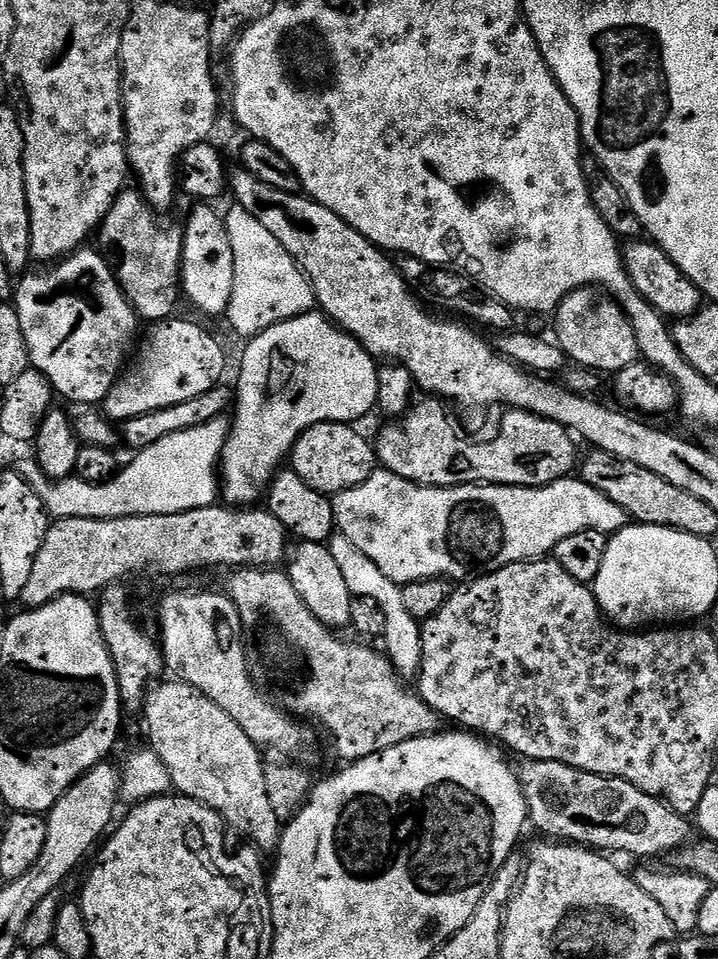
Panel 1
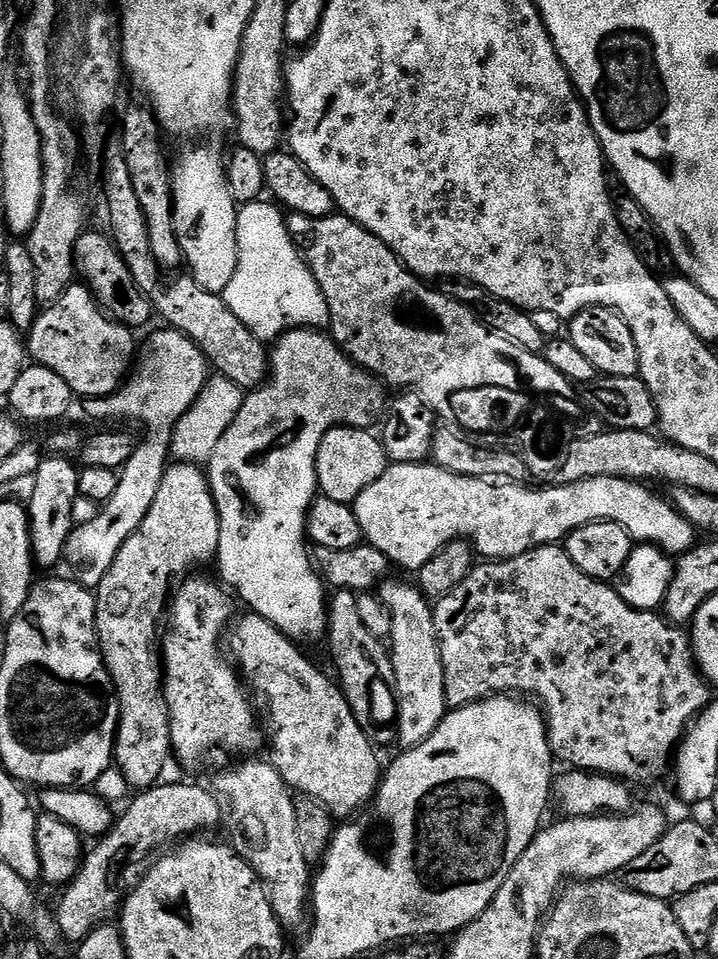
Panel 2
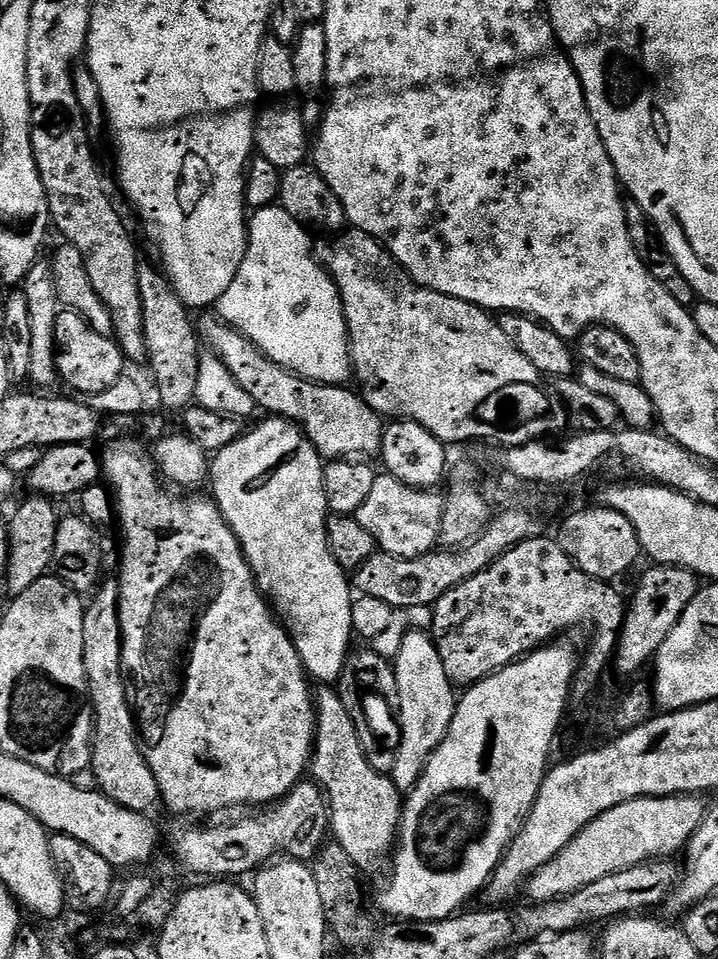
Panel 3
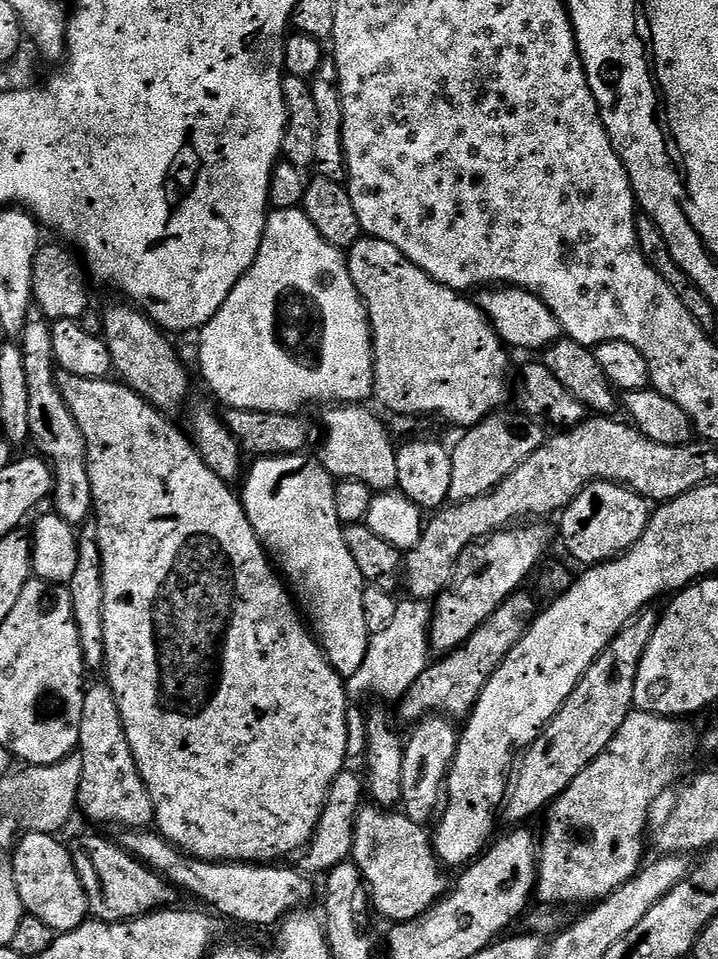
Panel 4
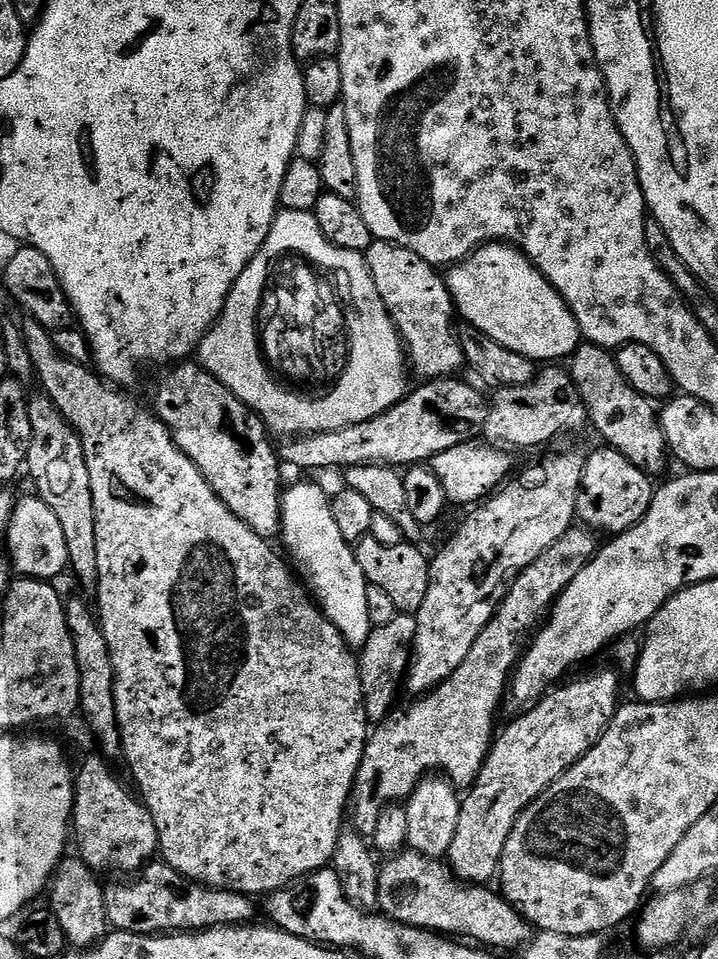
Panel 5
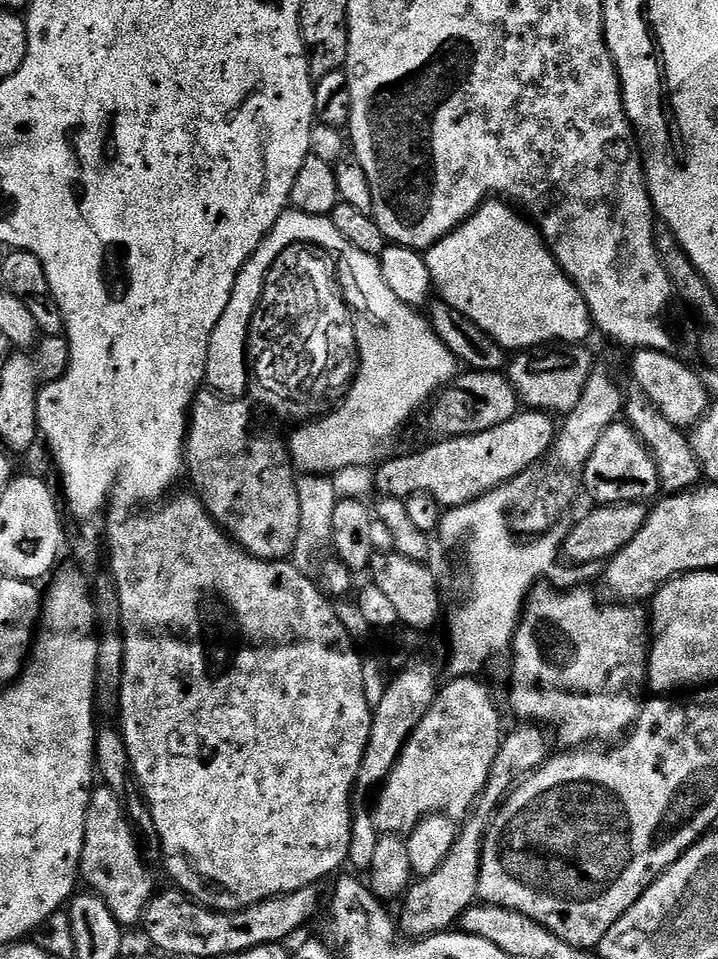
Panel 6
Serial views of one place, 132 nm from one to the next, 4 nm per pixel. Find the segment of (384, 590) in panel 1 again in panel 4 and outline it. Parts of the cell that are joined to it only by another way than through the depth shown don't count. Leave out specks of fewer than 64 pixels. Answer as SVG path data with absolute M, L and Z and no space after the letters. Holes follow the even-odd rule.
M438 715L419 721L413 728L416 729L413 730L412 737L404 744L400 804L405 816L416 824L428 826L437 819L442 808L448 774L452 771L452 763L456 757L458 728L451 719Z

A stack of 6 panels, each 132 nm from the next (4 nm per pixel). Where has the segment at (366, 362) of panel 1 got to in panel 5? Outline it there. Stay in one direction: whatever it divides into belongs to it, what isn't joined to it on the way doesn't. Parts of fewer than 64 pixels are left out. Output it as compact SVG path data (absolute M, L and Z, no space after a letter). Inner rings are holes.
M296 484L289 492L287 489L280 497L280 536L282 541L284 540L283 551L287 553L290 560L292 555L291 563L305 589L316 601L316 607L338 629L349 648L362 649L374 629L370 622L370 610L366 610L366 594L370 585L368 579L362 574L362 566L358 566L353 545L348 544L346 538L342 538L342 533L338 531L338 526L334 523L329 493L324 493L316 484Z

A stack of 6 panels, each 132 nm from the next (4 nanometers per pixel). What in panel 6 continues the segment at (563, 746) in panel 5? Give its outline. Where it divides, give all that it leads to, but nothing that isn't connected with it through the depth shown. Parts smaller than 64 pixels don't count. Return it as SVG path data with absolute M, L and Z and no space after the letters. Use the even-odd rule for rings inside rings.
M524 722L512 733L505 735L500 741L498 758L494 758L494 766L490 766L490 778L486 778L486 786L482 794L476 799L472 811L459 825L454 846L450 846L450 854L434 870L434 874L421 876L415 882L409 884L408 891L402 897L398 912L398 928L408 938L423 938L437 936L440 932L447 932L459 921L463 914L473 904L477 903L478 897L478 874L480 873L480 851L484 845L484 835L492 824L492 817L504 803L505 798L512 793L513 788L532 775L536 769L543 766L549 759L548 740L543 736L539 727Z

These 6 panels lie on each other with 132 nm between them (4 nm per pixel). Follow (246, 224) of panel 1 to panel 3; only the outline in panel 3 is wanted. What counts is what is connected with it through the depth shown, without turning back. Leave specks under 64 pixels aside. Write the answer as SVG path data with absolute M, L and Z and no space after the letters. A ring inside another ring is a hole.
M279 206L257 208L248 222L248 249L246 258L230 282L230 290L222 294L218 315L236 328L254 346L258 346L278 366L295 376L313 380L319 384L343 384L353 379L352 351L348 345L348 327L338 286L319 260L314 251L314 240L309 229L298 223L286 210Z

